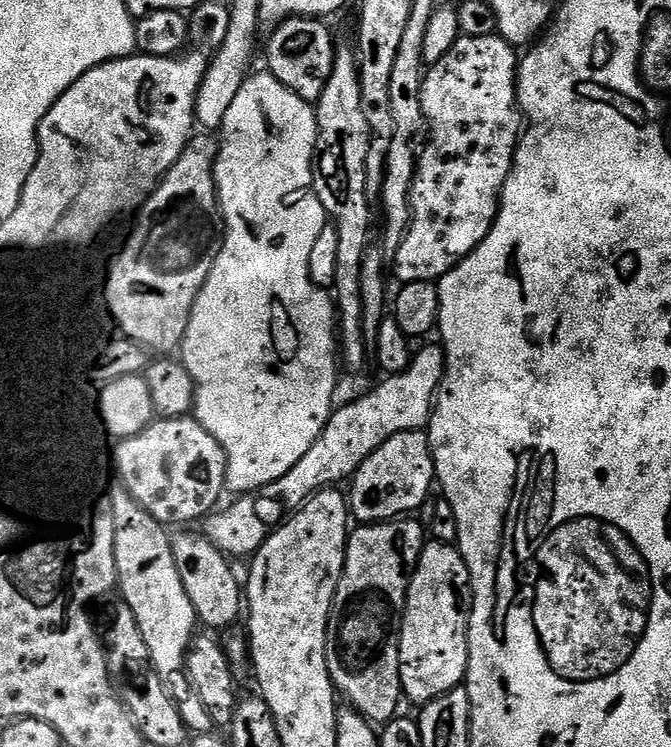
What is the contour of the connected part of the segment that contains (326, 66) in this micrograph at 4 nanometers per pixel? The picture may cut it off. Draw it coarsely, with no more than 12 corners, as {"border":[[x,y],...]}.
{"border":[[294,16],[271,29],[267,71],[315,102],[337,45],[320,18]]}

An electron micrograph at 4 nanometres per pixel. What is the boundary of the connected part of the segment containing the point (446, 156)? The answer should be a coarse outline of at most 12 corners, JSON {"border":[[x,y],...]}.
{"border":[[513,45],[427,69],[430,139],[390,264],[439,281],[496,220],[522,135]]}

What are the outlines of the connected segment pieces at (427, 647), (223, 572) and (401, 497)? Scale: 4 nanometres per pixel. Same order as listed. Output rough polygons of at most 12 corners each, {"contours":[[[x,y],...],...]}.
{"contours":[[[425,543],[400,623],[400,686],[423,706],[468,675],[470,570]],[[199,531],[171,537],[178,578],[205,629],[242,616],[229,557]],[[427,431],[394,434],[350,481],[350,516],[381,524],[429,503]]]}

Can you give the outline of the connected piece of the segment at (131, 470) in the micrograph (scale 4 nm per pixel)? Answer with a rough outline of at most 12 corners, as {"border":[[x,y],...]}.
{"border":[[194,418],[114,448],[119,483],[165,526],[203,521],[228,459]]}

